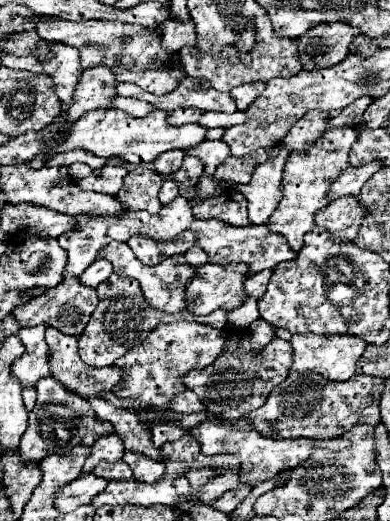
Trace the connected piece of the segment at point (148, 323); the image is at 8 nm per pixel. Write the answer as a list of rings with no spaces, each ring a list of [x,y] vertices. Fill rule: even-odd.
[[[115,272],[107,278],[107,282],[101,282],[97,286],[97,294],[99,294],[99,306],[95,308],[95,312],[91,316],[91,322],[87,324],[87,330],[79,338],[79,356],[87,366],[91,366],[91,364],[95,364],[97,368],[99,366],[111,366],[119,356],[127,354],[133,346],[139,346],[151,334],[151,330],[155,330],[159,324],[177,322],[177,320],[197,320],[197,322],[209,324],[213,328],[225,328],[227,326],[227,312],[225,310],[215,310],[209,316],[197,318],[197,316],[189,314],[187,310],[183,310],[179,314],[167,314],[167,312],[149,308],[147,300],[141,294],[139,282],[135,282],[127,276],[119,276]],[[125,300],[127,300],[127,304],[125,304]],[[129,308],[135,308],[133,318],[127,316]],[[121,312],[125,316],[119,316]]]

